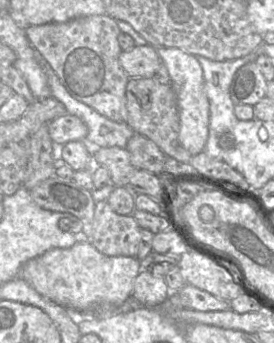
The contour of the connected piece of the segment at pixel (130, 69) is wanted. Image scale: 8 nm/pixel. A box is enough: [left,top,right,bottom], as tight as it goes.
[119,44,161,78]

